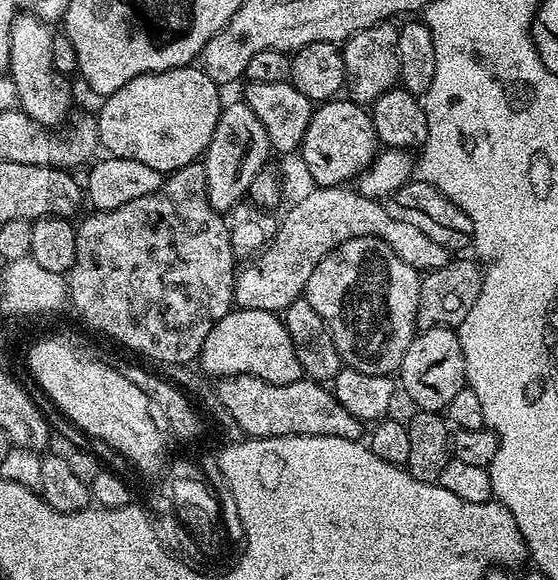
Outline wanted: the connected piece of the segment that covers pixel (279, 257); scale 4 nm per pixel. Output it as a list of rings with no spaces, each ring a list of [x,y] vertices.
[[[315,186],[314,191],[310,191],[290,212],[281,216],[278,224],[278,232],[270,239],[267,247],[263,247],[257,256],[256,262],[250,261],[245,264],[246,267],[238,276],[232,279],[232,303],[238,309],[264,309],[275,313],[285,312],[287,307],[292,305],[292,301],[303,298],[308,277],[312,277],[312,269],[332,253],[344,241],[352,241],[356,237],[376,237],[384,241],[400,257],[400,261],[405,261],[407,265],[412,265],[420,273],[435,271],[449,263],[452,258],[452,252],[444,245],[432,241],[428,233],[420,233],[416,225],[408,225],[405,221],[396,221],[396,217],[391,217],[388,209],[379,200],[369,199],[359,194],[356,189],[349,186],[341,187],[319,187]]]

